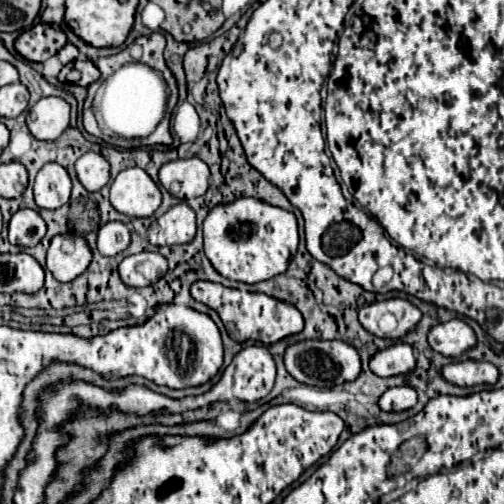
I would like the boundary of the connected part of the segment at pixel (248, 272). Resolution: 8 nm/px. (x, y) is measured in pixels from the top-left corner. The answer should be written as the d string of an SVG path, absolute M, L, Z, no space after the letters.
M240 197L228 205L216 205L204 219L204 253L214 269L232 281L258 283L284 273L298 249L298 225L294 213L268 205L254 197Z

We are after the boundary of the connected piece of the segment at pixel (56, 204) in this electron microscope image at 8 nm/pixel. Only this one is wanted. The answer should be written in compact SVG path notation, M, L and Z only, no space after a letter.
M46 163L34 183L34 199L42 209L60 209L70 199L72 181L68 171L58 163Z

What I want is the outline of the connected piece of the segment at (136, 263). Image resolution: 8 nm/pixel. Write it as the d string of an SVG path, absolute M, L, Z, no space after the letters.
M150 251L130 255L122 259L122 263L118 265L122 281L130 287L152 285L166 273L166 269L168 265L164 257L160 253L150 253Z

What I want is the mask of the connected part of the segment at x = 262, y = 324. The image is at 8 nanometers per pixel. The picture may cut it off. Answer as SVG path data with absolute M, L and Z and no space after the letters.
M196 281L192 283L190 289L192 297L204 305L208 305L210 309L214 309L224 325L234 325L236 327L236 337L246 341L260 341L264 345L270 345L282 337L288 337L292 333L302 331L304 321L302 321L302 313L276 297L270 297L266 293L258 293L258 291L246 291L246 289L232 289L232 287L224 287L220 283L212 283L212 281Z

